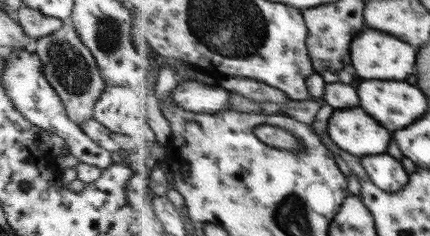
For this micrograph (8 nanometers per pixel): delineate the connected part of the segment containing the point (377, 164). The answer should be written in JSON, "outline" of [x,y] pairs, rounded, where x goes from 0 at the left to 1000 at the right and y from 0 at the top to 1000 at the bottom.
{"outline":[[[902,648],[844,665],[847,708],[860,733],[860,750],[870,750],[870,775],[888,801],[914,818],[930,814],[944,801],[956,771],[953,733],[930,674],[902,657]]]}

